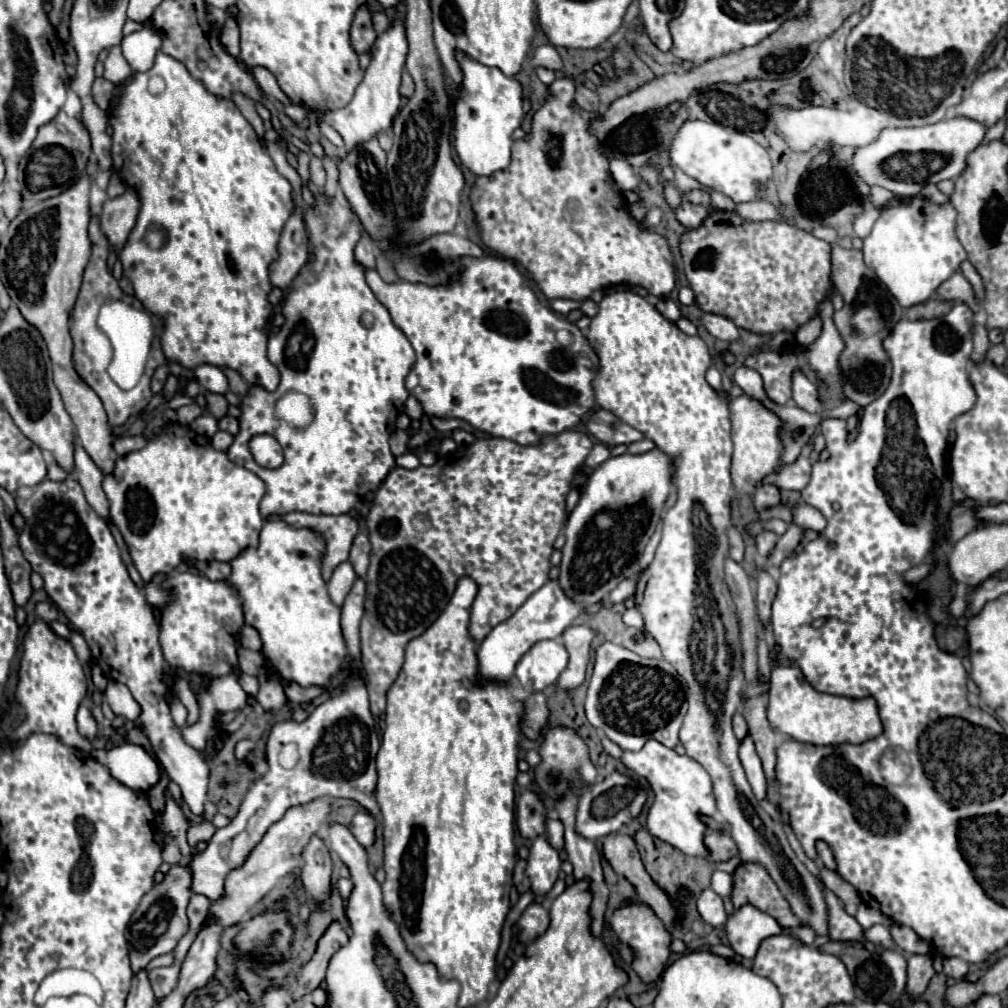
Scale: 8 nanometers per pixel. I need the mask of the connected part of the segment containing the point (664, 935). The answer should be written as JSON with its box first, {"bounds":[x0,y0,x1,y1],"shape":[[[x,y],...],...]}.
{"bounds":[611,901,671,983],"shape":[[[643,901],[627,903],[627,905],[613,911],[611,929],[621,943],[625,943],[633,949],[635,959],[631,963],[631,969],[639,975],[639,979],[643,983],[655,983],[671,957],[671,933],[667,931],[663,921],[655,915],[655,911]]]}

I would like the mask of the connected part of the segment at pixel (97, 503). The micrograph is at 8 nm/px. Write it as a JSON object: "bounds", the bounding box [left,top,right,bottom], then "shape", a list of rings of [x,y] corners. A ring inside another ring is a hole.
{"bounds":[75,439,109,519],"shape":[[[75,439],[75,479],[83,487],[85,499],[95,509],[95,513],[103,519],[109,519],[109,501],[101,487],[103,473],[91,461],[91,457],[85,453],[85,449],[81,447],[81,443],[77,439]]]}

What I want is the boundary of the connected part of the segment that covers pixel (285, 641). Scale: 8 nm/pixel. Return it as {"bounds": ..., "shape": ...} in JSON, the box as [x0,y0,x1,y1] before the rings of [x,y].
{"bounds":[229,521,347,687],"shape":[[[265,521],[257,548],[250,551],[246,549],[231,561],[233,573],[229,577],[229,583],[239,589],[239,595],[243,599],[245,623],[259,631],[263,641],[263,655],[267,657],[273,671],[277,671],[285,681],[297,681],[301,687],[325,687],[331,675],[339,671],[343,659],[347,657],[339,623],[341,609],[331,603],[325,581],[321,577],[319,565],[323,549],[323,537],[319,533],[313,533],[311,529],[293,529],[285,521]]]}

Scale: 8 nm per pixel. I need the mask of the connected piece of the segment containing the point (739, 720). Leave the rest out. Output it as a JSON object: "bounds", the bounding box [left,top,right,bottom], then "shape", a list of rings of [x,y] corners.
{"bounds":[733,711,747,741],"shape":[[[737,711],[735,717],[733,717],[733,729],[735,729],[735,737],[737,737],[739,741],[743,741],[743,739],[747,737],[747,723],[745,723],[741,711]]]}

